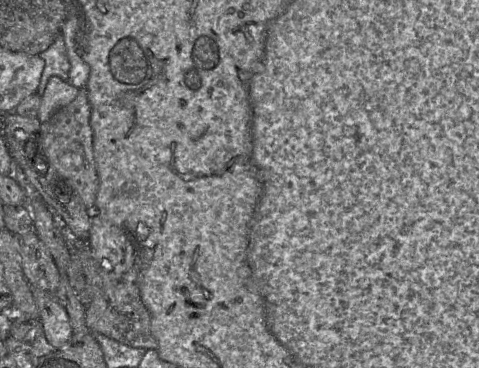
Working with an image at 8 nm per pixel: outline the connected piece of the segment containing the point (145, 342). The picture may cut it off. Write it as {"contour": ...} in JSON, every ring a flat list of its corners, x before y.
{"contour":[[74,239,79,248,80,264,87,284,92,290,92,298,85,306,86,326,90,332,99,332,115,341,134,348,157,349,157,340,151,331,151,316,142,301,139,289,139,251,134,266,123,275,103,273,91,255,87,241]]}

